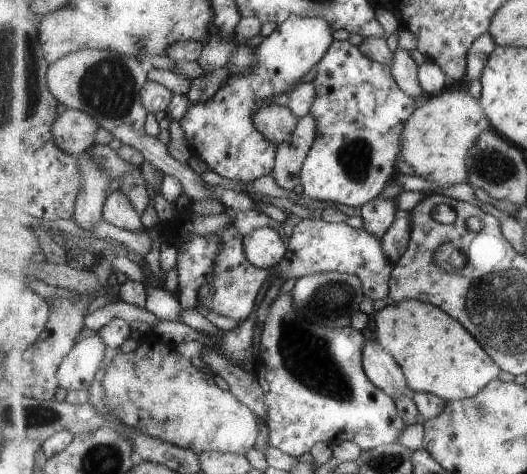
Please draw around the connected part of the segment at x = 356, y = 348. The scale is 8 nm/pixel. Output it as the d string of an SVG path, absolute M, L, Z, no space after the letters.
M291 292L281 295L270 307L269 315L266 318L264 331L262 333L262 343L258 355L257 364L252 371L261 383L265 393L265 404L267 407L266 424L269 427L269 445L281 449L284 453L290 454L295 458L304 455L310 451L318 441L324 441L328 445L340 443L342 441L354 441L362 451L367 452L384 444L396 444L406 431L407 423L402 419L398 411L395 399L390 397L383 389L380 389L367 376L365 365L363 364L363 349L366 345L366 339L360 330L354 329L352 325L343 328L323 328L318 325L309 325L294 312L294 302Z

